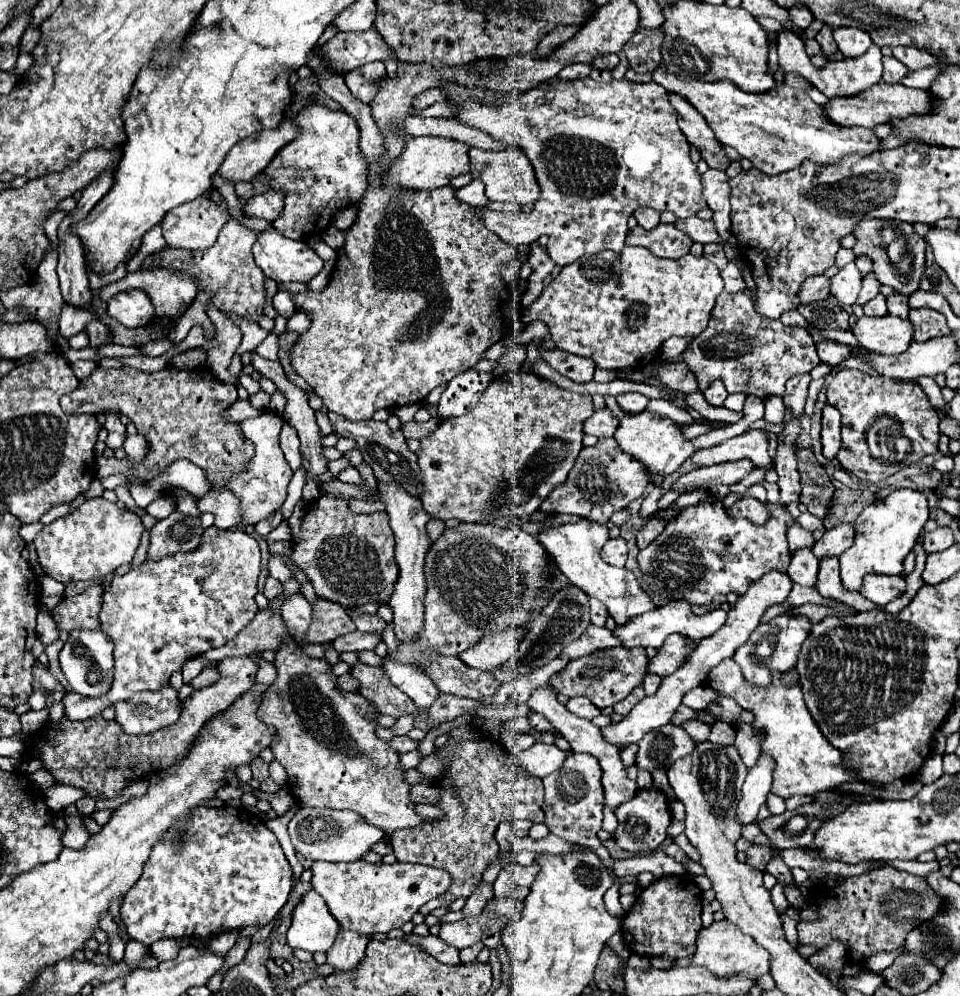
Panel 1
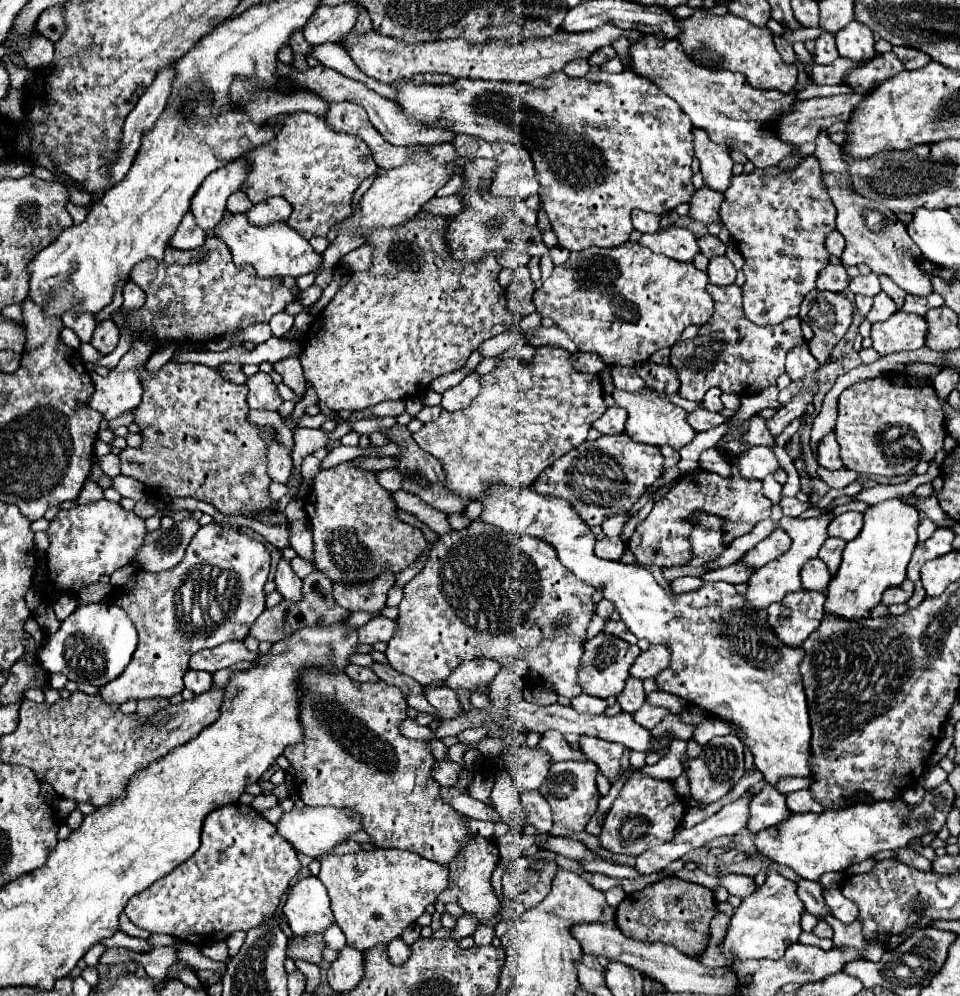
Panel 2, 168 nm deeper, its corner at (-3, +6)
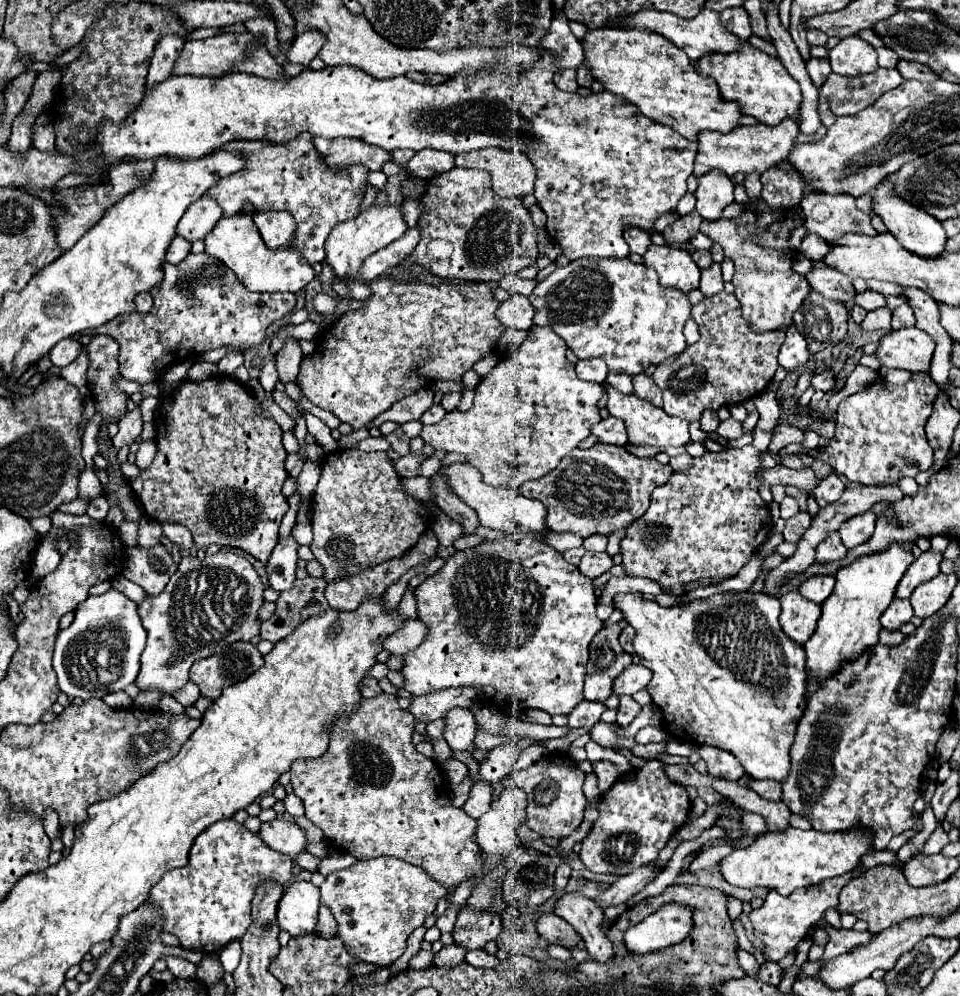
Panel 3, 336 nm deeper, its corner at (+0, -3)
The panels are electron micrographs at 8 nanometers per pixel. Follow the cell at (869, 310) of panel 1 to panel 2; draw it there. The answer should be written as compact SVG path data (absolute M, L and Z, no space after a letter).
M880 291L880 293L874 297L874 305L872 305L870 313L866 315L866 319L868 319L870 323L886 321L886 319L888 319L888 317L892 317L896 311L898 311L896 303L894 303L886 293L882 293L882 291Z

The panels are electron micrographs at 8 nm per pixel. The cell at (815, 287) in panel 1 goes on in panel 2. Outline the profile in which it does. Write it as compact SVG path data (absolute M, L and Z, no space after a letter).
M840 263L826 265L824 271L820 271L820 275L818 275L816 287L820 291L836 291L836 293L842 293L848 287L848 275L846 275L844 267Z

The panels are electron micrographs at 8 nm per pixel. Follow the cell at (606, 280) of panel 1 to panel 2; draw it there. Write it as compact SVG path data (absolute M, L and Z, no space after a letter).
M624 243L614 249L590 247L572 253L570 259L554 267L552 275L534 291L536 313L554 319L554 323L568 333L580 351L592 351L602 357L606 365L636 367L650 359L656 349L672 347L682 331L690 325L704 325L714 311L712 297L706 293L708 275L698 271L694 263L678 263L664 255L652 253L640 243Z

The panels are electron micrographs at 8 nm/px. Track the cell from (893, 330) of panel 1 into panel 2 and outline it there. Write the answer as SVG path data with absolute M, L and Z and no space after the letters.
M896 311L890 319L872 325L872 347L880 355L896 351L914 351L924 347L928 337L928 323L920 315Z

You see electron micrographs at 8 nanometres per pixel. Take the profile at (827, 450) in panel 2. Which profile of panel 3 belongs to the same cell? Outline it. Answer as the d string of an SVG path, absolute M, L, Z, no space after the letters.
M831 472L829 476L825 476L825 478L821 480L821 484L813 490L813 494L815 494L815 498L817 498L817 504L823 508L823 506L839 500L841 494L843 494L843 490L845 490L843 480L841 480L835 472Z

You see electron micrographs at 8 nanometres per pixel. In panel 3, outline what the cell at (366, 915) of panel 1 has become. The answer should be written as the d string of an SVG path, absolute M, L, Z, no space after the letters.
M383 856L357 860L353 866L331 872L321 888L321 904L331 910L347 952L359 962L375 966L393 964L403 952L409 934L423 926L437 908L437 902L447 896L447 888L427 876L423 868L405 860Z

